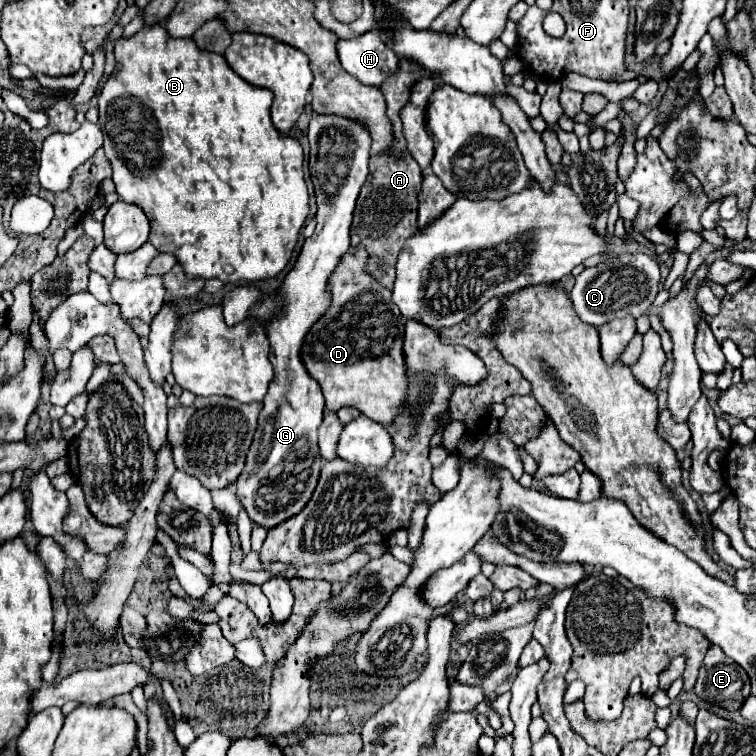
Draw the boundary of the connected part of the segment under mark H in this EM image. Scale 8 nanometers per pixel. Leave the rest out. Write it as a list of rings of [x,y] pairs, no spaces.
[[[376,30],[338,40],[338,58],[348,74],[364,84],[380,86],[384,78],[396,74],[400,58],[382,42]]]

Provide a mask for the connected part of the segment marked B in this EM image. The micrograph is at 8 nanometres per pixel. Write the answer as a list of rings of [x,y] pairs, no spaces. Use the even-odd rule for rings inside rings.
[[[152,26],[152,28],[142,28],[136,32],[132,38],[116,40],[114,48],[116,56],[116,70],[104,84],[100,98],[98,98],[98,110],[100,110],[100,130],[104,134],[104,150],[106,156],[112,164],[112,180],[116,184],[116,192],[124,202],[140,206],[148,220],[150,220],[150,238],[148,242],[158,250],[158,252],[168,252],[172,254],[184,268],[188,278],[220,278],[222,282],[236,284],[236,282],[256,282],[256,280],[266,280],[274,278],[280,274],[288,260],[292,258],[294,246],[300,236],[300,228],[304,226],[304,220],[310,212],[310,202],[308,202],[308,188],[304,182],[304,172],[302,172],[302,146],[298,140],[290,136],[282,136],[272,120],[270,120],[270,104],[272,104],[272,92],[264,88],[256,88],[248,84],[246,80],[240,80],[230,68],[228,62],[220,54],[204,52],[200,50],[192,38],[180,38],[180,40],[170,40],[166,28],[162,26]]]

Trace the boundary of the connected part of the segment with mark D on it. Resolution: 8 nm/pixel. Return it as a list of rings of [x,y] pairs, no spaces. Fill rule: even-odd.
[[[350,246],[348,252],[340,258],[332,278],[328,280],[328,290],[332,294],[330,308],[320,316],[320,320],[308,330],[300,358],[306,366],[306,372],[320,384],[320,390],[326,398],[326,410],[340,410],[340,406],[358,408],[362,414],[372,418],[382,426],[392,426],[392,420],[398,416],[400,406],[404,402],[404,380],[406,380],[406,364],[402,354],[404,342],[404,316],[392,302],[392,292],[380,284],[374,286],[376,280],[372,274],[366,272],[368,250],[360,246]]]

